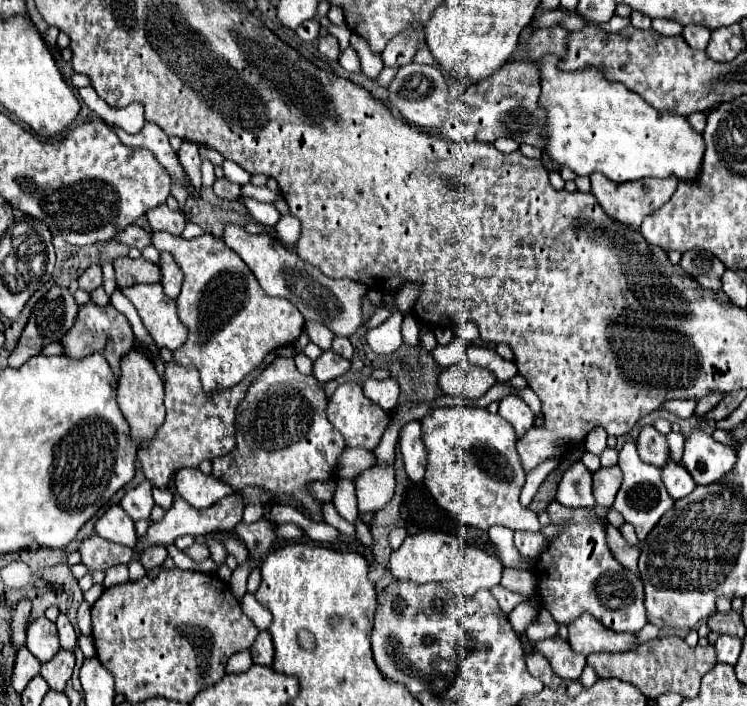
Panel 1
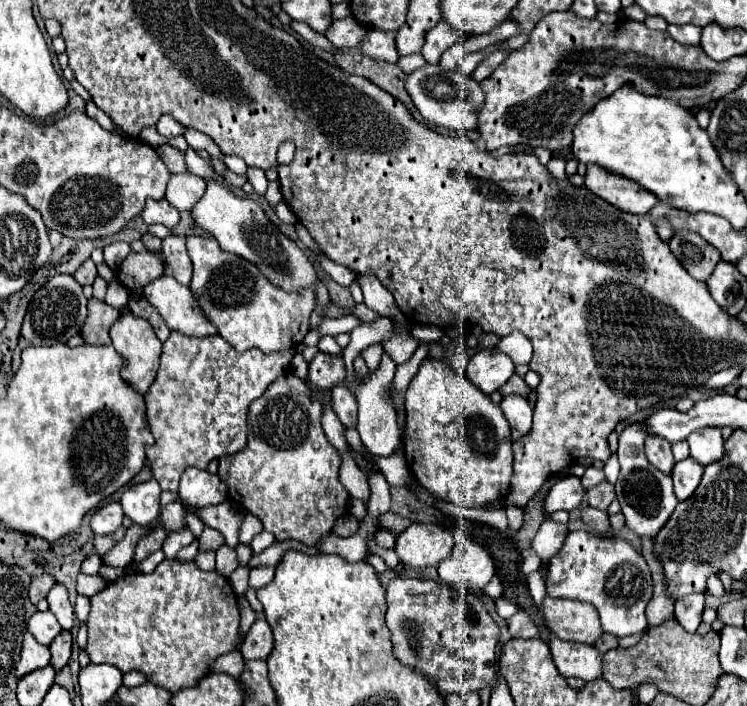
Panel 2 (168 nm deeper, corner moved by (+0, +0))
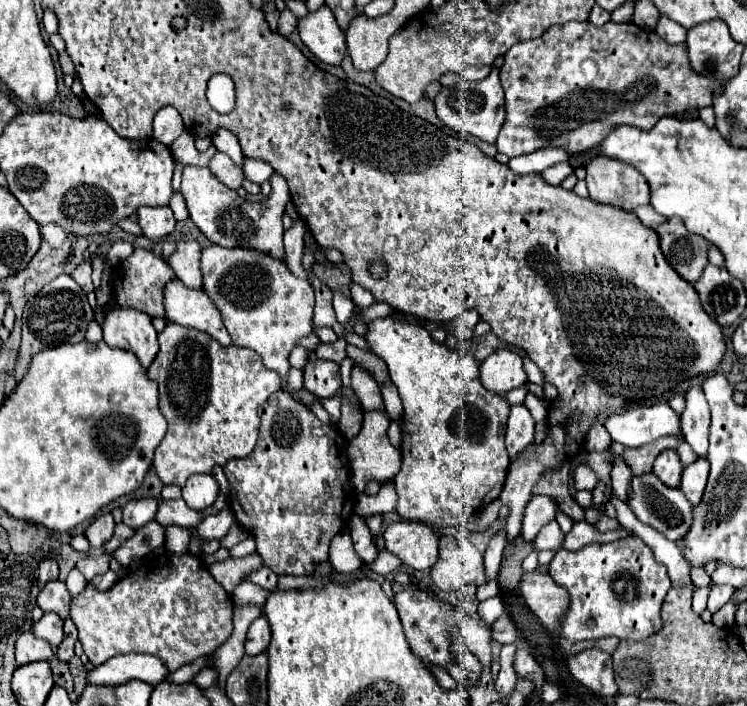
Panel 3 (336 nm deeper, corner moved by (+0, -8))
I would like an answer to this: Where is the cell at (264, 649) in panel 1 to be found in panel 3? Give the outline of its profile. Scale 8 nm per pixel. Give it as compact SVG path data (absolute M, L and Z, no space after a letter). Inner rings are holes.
M261 615L257 617L251 627L249 627L249 633L247 633L247 641L245 641L245 653L247 655L259 655L259 653L265 653L267 647L271 643L271 629L269 629L269 623L267 619Z

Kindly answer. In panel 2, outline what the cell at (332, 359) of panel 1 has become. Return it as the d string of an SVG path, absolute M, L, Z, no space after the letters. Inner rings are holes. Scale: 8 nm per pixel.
M319 351L309 363L309 379L321 389L331 389L343 383L345 375L347 371L345 371L345 363L341 357L333 357L333 355Z

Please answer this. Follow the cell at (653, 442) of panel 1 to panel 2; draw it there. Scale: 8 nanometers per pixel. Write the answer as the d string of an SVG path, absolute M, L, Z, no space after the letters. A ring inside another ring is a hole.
M647 439L645 441L645 453L651 465L655 465L663 473L671 473L675 459L671 455L671 443L665 443L663 439Z

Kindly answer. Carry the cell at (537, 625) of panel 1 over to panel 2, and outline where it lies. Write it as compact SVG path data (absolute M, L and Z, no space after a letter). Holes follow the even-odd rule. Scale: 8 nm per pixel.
M517 611L517 613L507 621L507 629L509 629L511 637L515 637L515 639L539 637L537 625L533 623L533 619L531 619L525 611Z

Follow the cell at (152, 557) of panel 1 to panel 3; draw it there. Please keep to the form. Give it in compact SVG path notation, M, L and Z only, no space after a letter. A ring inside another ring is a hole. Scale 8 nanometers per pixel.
M157 521L147 523L145 527L137 529L131 539L127 539L115 553L113 557L123 565L129 567L135 559L145 557L151 553L155 547L163 545L163 527Z

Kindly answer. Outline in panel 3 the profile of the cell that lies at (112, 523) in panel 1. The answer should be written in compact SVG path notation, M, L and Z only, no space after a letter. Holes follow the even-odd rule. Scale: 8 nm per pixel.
M103 513L101 517L97 517L89 529L85 531L85 537L89 539L89 543L93 547L103 547L111 537L113 537L113 515L111 513Z

